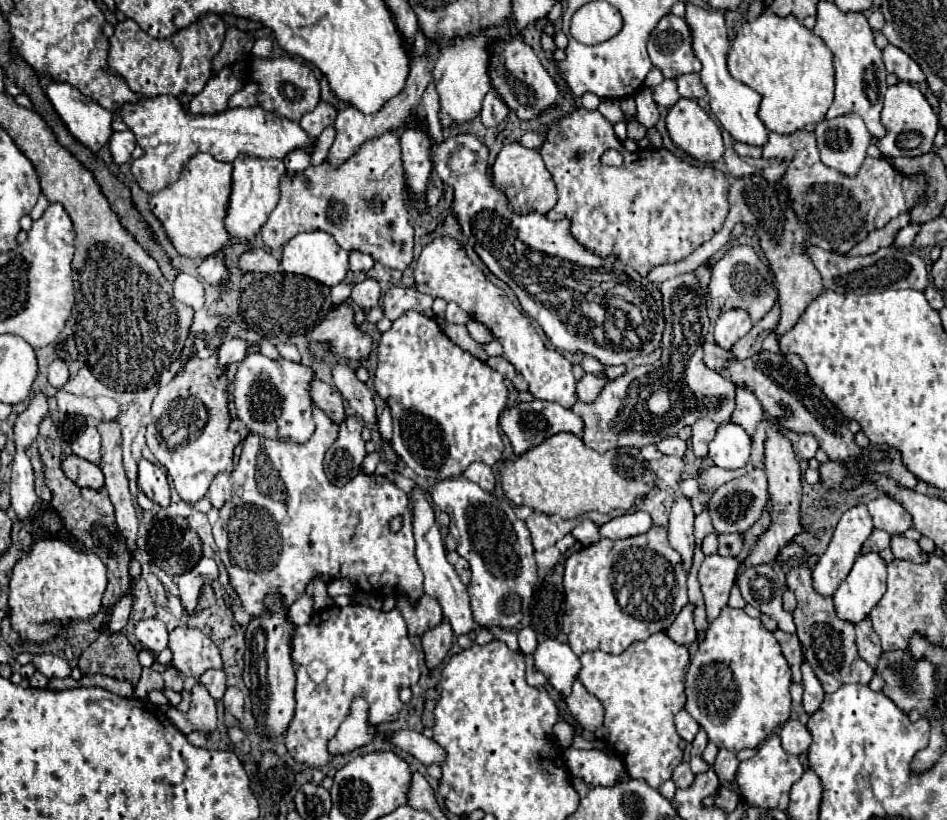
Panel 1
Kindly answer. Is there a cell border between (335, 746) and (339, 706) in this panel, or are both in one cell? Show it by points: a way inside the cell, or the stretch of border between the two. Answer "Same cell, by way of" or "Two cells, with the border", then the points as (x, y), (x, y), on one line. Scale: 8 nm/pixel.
Two cells, with the border (336, 756), (329, 752), (328, 743), (335, 736), (345, 718), (350, 714), (355, 698), (363, 697), (366, 701)

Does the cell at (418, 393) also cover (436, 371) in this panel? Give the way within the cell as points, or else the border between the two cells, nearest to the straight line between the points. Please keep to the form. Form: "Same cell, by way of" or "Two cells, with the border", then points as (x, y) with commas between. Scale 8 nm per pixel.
Same cell, by way of (429, 384)

